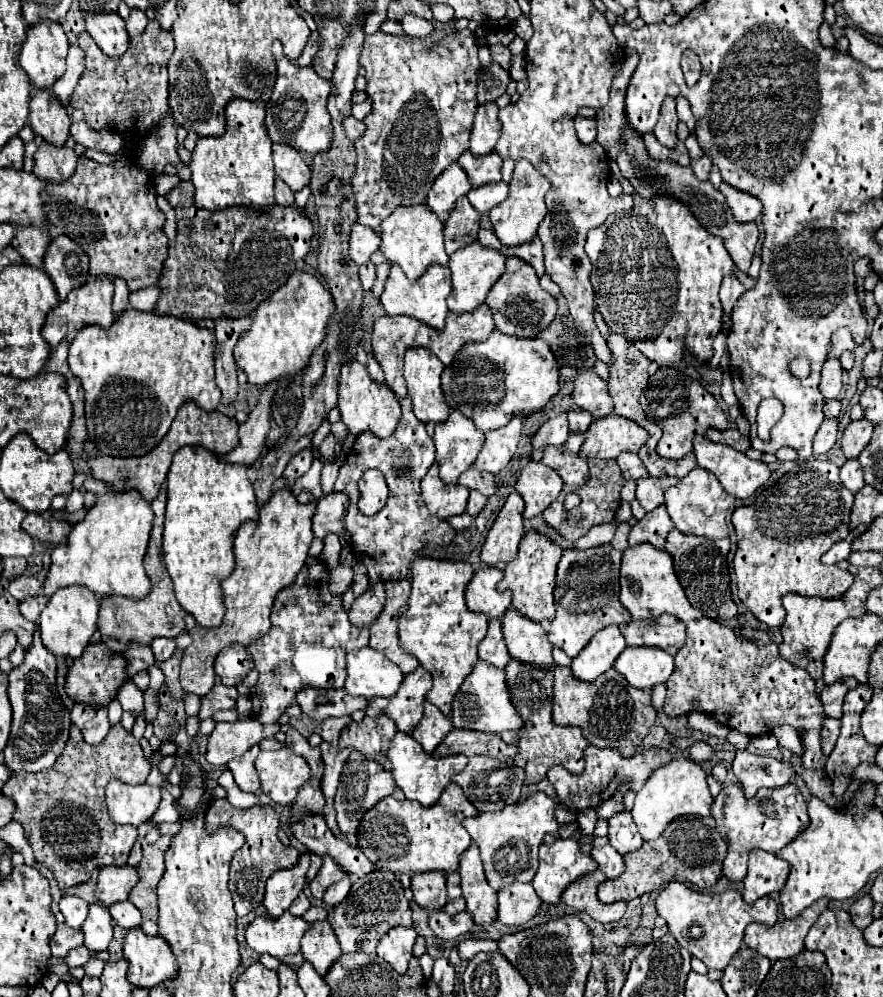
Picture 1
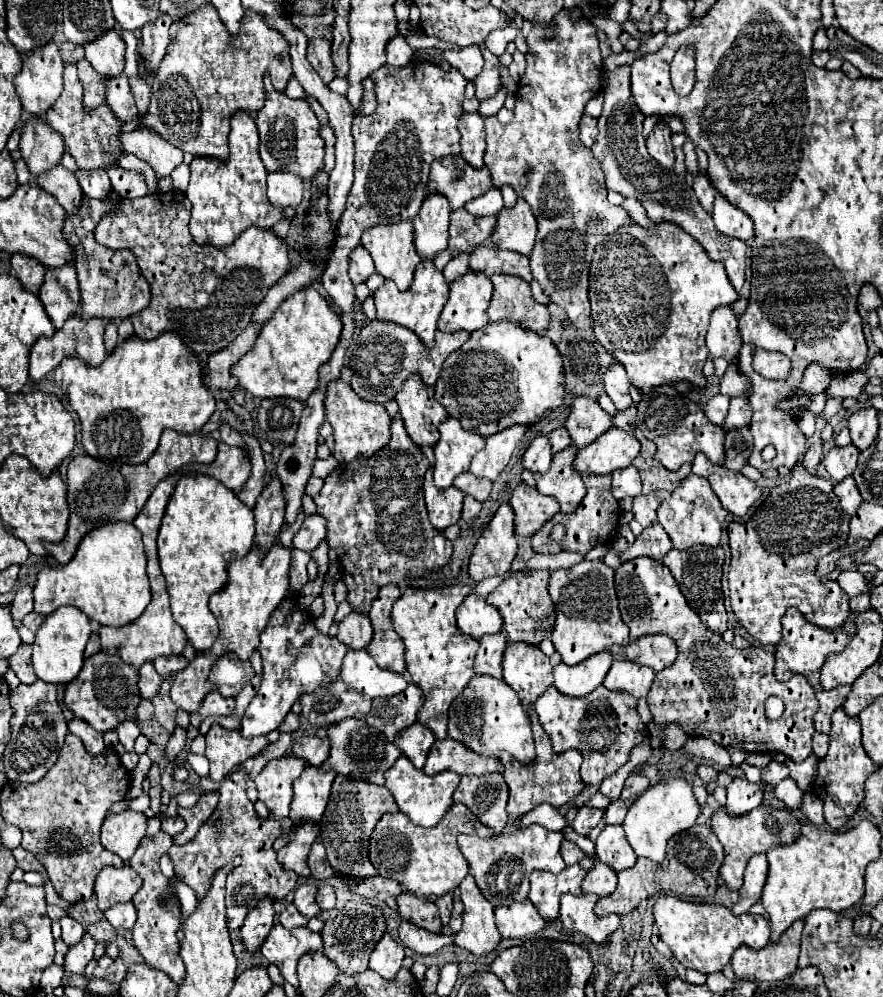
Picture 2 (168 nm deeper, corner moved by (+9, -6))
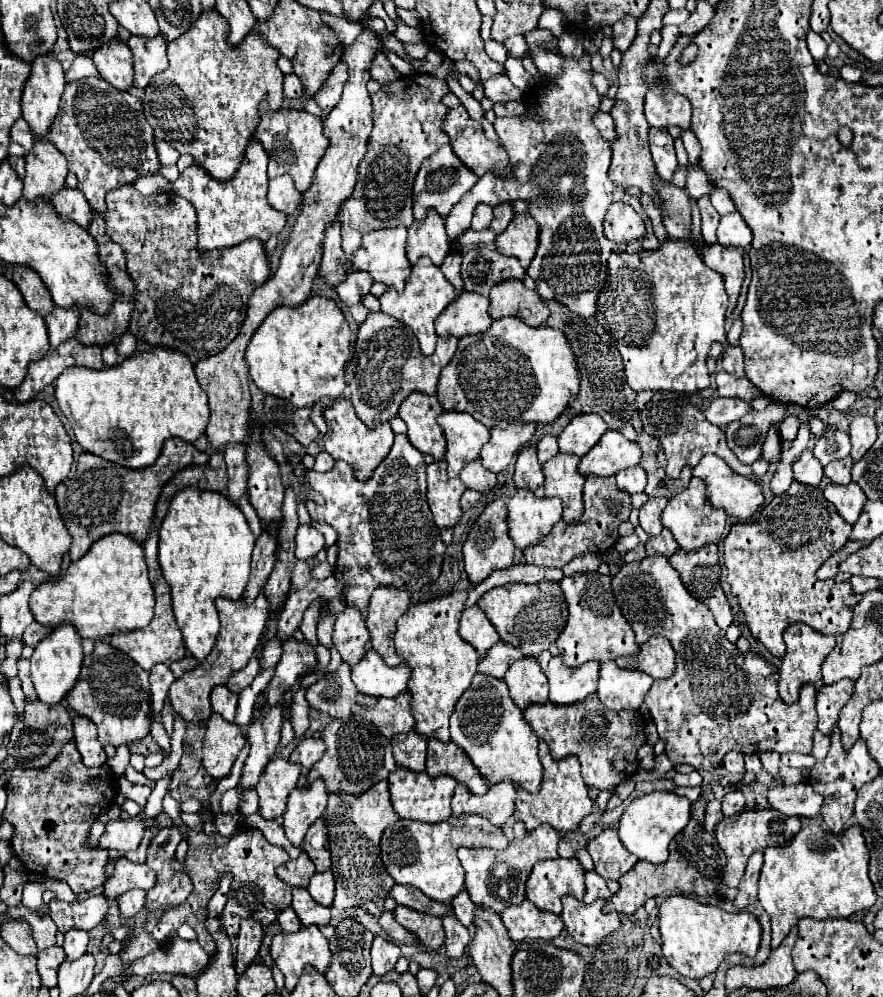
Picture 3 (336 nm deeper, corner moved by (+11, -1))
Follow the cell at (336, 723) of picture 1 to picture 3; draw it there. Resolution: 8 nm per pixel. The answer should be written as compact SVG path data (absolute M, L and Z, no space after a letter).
M305 737L297 743L289 761L291 763L301 763L301 775L307 775L309 769L323 757L323 751L325 751L325 743L321 739Z

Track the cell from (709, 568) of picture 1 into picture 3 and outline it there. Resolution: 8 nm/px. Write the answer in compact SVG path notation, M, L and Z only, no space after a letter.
M709 543L707 547L701 547L699 551L679 551L675 555L671 555L669 559L671 567L679 573L683 585L687 587L687 591L699 599L703 605L707 605L707 609L713 613L717 625L725 631L731 623L733 623L733 613L731 613L731 607L729 607L729 601L719 585L719 577L721 577L721 565L719 565L719 555L717 555L717 545L715 543Z

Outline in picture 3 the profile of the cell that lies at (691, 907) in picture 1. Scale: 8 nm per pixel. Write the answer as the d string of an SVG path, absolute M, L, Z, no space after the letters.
M671 895L659 907L661 919L661 941L663 955L671 967L675 967L683 977L703 979L709 973L715 973L721 961L731 953L743 953L755 957L761 941L761 925L755 915L727 913L719 907L703 905L691 897Z

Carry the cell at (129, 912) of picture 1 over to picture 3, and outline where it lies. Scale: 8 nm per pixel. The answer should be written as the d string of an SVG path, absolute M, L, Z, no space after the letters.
M131 889L131 891L123 893L123 895L119 895L117 901L119 901L119 911L121 911L121 915L123 915L123 917L133 917L133 915L137 915L137 913L143 909L145 895L147 895L147 891L143 891L143 889Z

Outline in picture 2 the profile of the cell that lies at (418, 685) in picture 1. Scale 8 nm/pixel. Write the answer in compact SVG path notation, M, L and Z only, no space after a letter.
M409 682L409 686L391 698L373 700L371 712L365 716L367 724L373 724L377 730L381 730L389 742L397 736L397 732L405 730L409 724L417 720L417 710L423 704L423 692L417 684Z

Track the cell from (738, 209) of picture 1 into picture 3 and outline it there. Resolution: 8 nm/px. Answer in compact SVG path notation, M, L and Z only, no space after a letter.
M735 211L735 213L721 217L719 227L717 227L717 239L719 239L719 245L723 245L723 247L745 249L745 247L751 245L753 233L747 227L747 223L743 221L743 217Z

